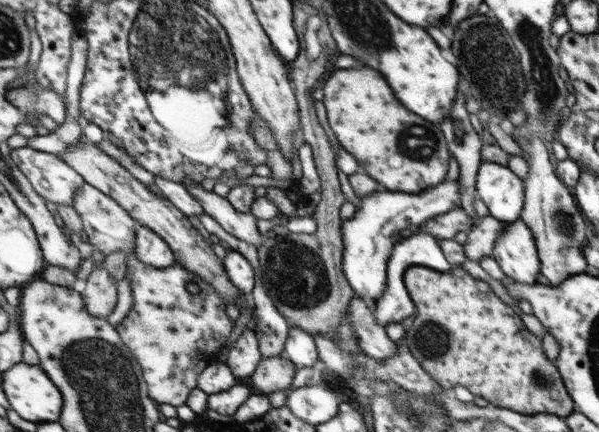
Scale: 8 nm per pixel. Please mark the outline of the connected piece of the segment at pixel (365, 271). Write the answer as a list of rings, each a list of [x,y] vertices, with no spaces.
[[[459,177],[455,182],[445,182],[418,194],[405,192],[373,192],[363,196],[361,206],[355,208],[350,219],[340,225],[342,233],[343,272],[354,290],[354,296],[361,300],[365,297],[377,301],[383,296],[386,287],[386,266],[391,256],[395,235],[403,229],[425,222],[438,214],[443,214],[461,204],[463,196]]]

